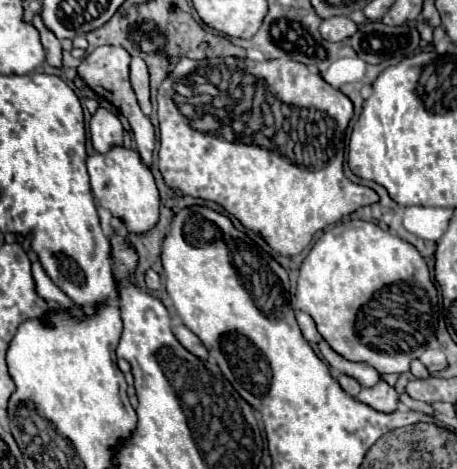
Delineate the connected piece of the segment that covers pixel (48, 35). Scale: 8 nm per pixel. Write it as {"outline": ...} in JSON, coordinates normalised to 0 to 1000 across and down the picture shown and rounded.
{"outline":[[[85,32],[72,41],[72,53],[77,53],[77,58],[85,62],[85,70],[90,70],[90,92],[94,92],[98,113],[103,113],[103,134],[107,134],[112,143],[133,143],[133,139],[138,139],[138,109],[133,109],[129,83],[125,83],[112,66],[103,66],[103,62],[94,58]]]}

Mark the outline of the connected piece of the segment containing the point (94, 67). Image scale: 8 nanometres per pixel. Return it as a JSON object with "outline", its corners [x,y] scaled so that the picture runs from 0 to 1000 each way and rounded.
{"outline":[[[225,96],[225,100],[212,100],[208,109],[199,109],[177,130],[177,139],[168,143],[168,156],[173,156],[173,168],[186,173],[217,207],[230,207],[243,224],[252,224],[260,232],[265,245],[278,249],[278,258],[282,258],[282,267],[291,275],[295,301],[300,301],[300,322],[309,330],[309,343],[313,343],[313,352],[326,356],[330,352],[330,339],[335,339],[335,318],[339,318],[339,275],[335,275],[326,249],[309,241],[304,220],[300,220],[300,207],[295,207],[295,194],[287,190],[282,134],[287,134],[287,117],[269,100]]]}

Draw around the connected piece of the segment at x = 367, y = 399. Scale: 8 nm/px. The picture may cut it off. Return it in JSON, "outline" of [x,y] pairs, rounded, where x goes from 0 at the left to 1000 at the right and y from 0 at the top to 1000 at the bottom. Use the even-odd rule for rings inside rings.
{"outline":[[[829,812],[821,825],[790,829],[790,838],[786,838],[781,851],[786,851],[790,859],[816,868],[821,876],[860,881],[860,876],[869,872],[869,859],[873,859],[873,838],[869,838],[864,825],[856,825],[851,817]]]}

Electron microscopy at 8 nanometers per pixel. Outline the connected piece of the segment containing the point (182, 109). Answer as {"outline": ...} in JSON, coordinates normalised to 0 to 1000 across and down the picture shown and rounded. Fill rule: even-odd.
{"outline":[[[400,122],[352,177],[344,220],[348,365],[361,394],[392,420],[418,416],[479,433],[540,488],[571,501],[611,544],[654,544],[694,493],[746,471],[786,441],[829,429],[816,403],[777,394],[751,373],[755,279],[772,249],[772,220],[663,134],[628,126],[567,134],[519,122],[422,130]],[[540,160],[580,186],[584,203],[571,203],[571,220],[558,220],[562,190],[545,181]]]}

